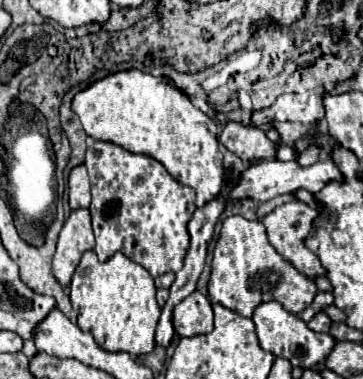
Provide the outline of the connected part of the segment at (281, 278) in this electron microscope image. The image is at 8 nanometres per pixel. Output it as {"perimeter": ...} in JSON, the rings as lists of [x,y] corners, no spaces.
{"perimeter":[[[230,216],[224,220],[212,260],[212,276],[208,286],[210,302],[218,302],[246,318],[252,316],[258,304],[270,300],[280,302],[292,314],[302,314],[302,310],[312,304],[316,292],[316,284],[304,278],[272,248],[262,222],[250,222],[242,216]]]}

